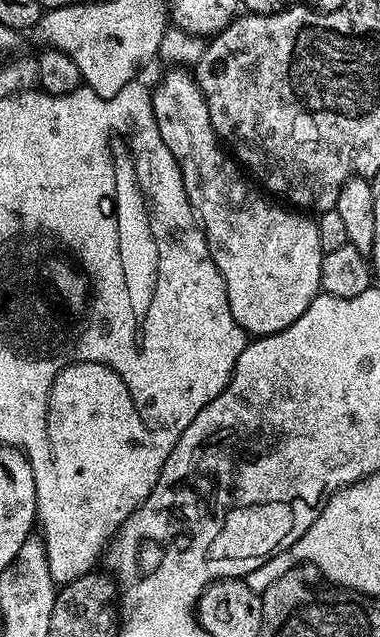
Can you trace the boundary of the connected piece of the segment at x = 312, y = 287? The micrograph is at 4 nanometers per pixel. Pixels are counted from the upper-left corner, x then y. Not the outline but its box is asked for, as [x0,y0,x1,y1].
[152,68,325,336]

